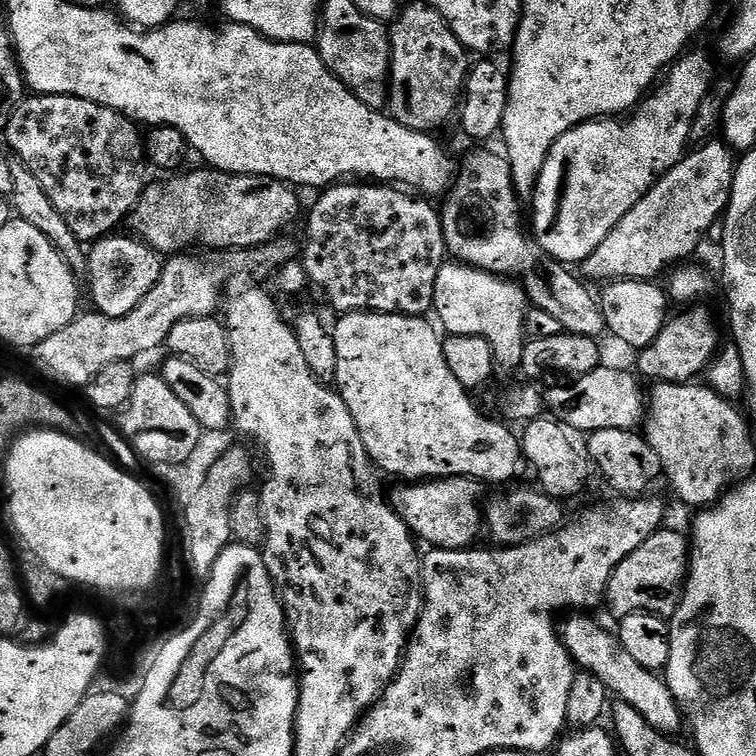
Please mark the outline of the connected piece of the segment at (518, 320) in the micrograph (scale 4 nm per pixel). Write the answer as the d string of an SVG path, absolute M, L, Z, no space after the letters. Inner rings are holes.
M451 263L442 264L434 281L432 308L434 309L434 316L435 314L437 316L435 319L438 321L439 327L449 336L481 336L486 338L486 342L490 342L497 365L505 364L506 367L513 368L513 370L519 369L526 343L526 317L530 307L528 296L523 288L517 281L503 276L495 276L493 272L481 272L479 270L456 272L457 265Z

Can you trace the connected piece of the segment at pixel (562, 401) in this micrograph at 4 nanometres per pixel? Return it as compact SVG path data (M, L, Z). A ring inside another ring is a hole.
M601 366L590 374L577 376L571 382L564 382L561 388L552 388L546 392L547 411L565 429L577 428L581 434L598 430L635 429L645 415L646 398L640 394L641 381L629 372L623 372L620 368Z

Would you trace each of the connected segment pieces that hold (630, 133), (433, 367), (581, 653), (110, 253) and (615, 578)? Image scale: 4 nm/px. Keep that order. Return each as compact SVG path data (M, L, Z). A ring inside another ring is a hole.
M693 50L685 51L684 55L663 73L659 83L657 83L655 87L649 91L648 95L636 105L634 114L629 115L627 118L587 120L586 123L579 124L577 128L571 128L566 134L562 134L562 138L558 138L554 142L552 149L548 151L548 157L542 166L540 176L536 179L534 191L530 197L530 203L532 203L532 228L530 224L530 232L536 243L542 246L542 250L546 250L546 254L550 254L555 260L560 261L561 264L565 266L573 266L572 264L579 265L587 256L594 254L594 250L598 250L602 238L606 238L606 234L610 234L610 230L614 230L616 223L618 223L676 163L684 159L686 153L689 151L692 123L695 120L695 115L698 114L699 104L702 103L704 97L707 96L710 91L710 83L708 84L708 56L704 52L692 51Z
M358 311L358 312L346 312L343 313L339 317L340 321L337 322L336 328L331 329L332 337L334 338L334 351L338 354L338 366L336 367L336 375L334 377L335 387L338 389L340 393L340 397L344 399L346 402L346 406L350 410L350 414L354 418L354 422L358 426L358 434L362 438L362 442L364 443L364 449L368 451L368 457L372 459L373 465L381 473L389 472L392 476L401 476L399 479L404 482L419 482L421 480L445 480L448 476L468 476L472 480L479 480L483 482L485 485L488 484L504 484L507 485L509 482L507 480L512 480L516 476L516 471L519 470L520 466L522 467L522 455L521 455L521 441L518 439L517 433L512 433L510 429L507 428L509 425L507 423L499 424L496 420L491 420L490 417L484 416L481 420L472 420L472 412L468 409L468 396L470 396L469 389L461 388L459 384L457 384L456 379L454 378L454 374L450 374L450 366L446 366L446 358L444 357L444 341L442 339L441 333L438 331L437 325L433 323L431 319L428 321L428 318L425 318L423 315L421 316L405 316L402 313L380 313L380 312L367 312L367 311Z
M572 614L567 617L568 620L558 628L560 641L564 643L564 649L568 651L569 656L583 671L589 672L591 676L597 678L607 686L609 693L613 697L625 700L654 730L665 734L676 734L682 728L682 713L672 699L668 691L668 685L657 673L646 670L626 654L622 646L619 635L607 632L600 624L595 624L588 614Z
M109 234L95 241L86 252L88 292L92 295L91 307L103 316L122 318L154 290L164 269L161 253L135 235Z
M669 526L650 534L634 554L622 558L610 574L606 605L616 618L632 616L635 612L649 612L652 616L671 617L676 611L690 563L690 540L687 535L675 532Z

